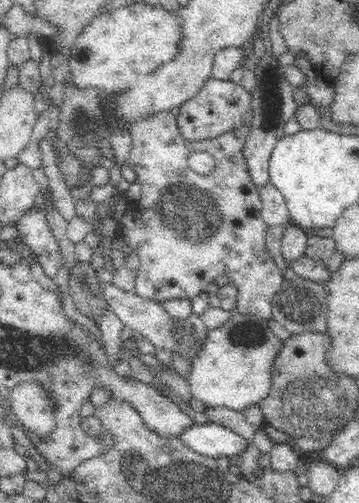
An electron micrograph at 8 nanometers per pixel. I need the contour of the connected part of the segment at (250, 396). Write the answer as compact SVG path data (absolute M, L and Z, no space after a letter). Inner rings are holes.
M249 313L231 315L229 322L210 330L199 358L191 363L191 396L205 405L227 407L238 411L263 402L273 386L275 360L285 342L273 332L272 319Z

